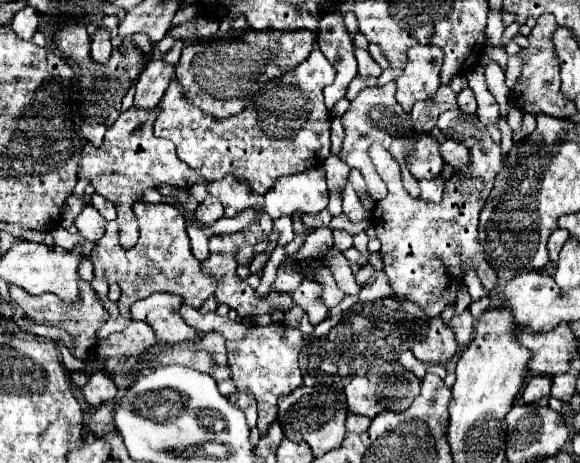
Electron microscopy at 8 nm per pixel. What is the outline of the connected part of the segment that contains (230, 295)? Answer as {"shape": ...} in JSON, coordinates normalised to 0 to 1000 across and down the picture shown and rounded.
{"shape":[[[433,486],[433,490],[426,490],[426,495],[412,499],[412,503],[402,503],[402,508],[364,512],[364,533],[360,533],[364,551],[360,551],[360,559],[353,559],[353,564],[347,568],[347,572],[357,581],[357,590],[364,590],[364,594],[374,603],[371,646],[374,646],[378,654],[388,654],[388,659],[395,659],[398,667],[405,667],[405,672],[412,676],[412,685],[436,685],[436,680],[450,680],[450,676],[467,676],[471,667],[491,672],[491,667],[505,663],[505,650],[502,650],[498,633],[478,633],[478,629],[467,629],[467,637],[464,637],[460,646],[440,641],[436,624],[433,624],[419,603],[412,603],[409,590],[405,590],[405,581],[409,581],[409,568],[405,568],[405,542],[412,538],[412,525],[436,525],[436,529],[440,529],[440,525],[453,521],[453,512],[457,512],[457,508],[453,508],[453,499],[450,499],[447,486]]]}

